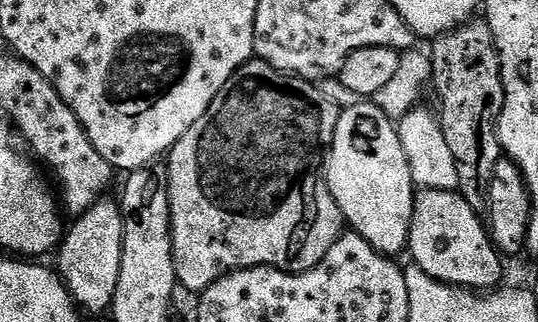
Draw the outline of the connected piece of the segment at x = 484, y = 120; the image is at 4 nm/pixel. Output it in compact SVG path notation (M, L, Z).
M475 16L463 26L440 34L433 39L434 51L430 54L430 70L434 73L434 94L438 97L436 117L444 132L444 144L456 160L459 194L468 200L468 204L481 207L488 200L488 188L492 188L492 176L499 158L503 157L502 146L498 142L498 112L504 96L502 87L502 65L498 59L498 49L492 36L492 28L485 17Z

